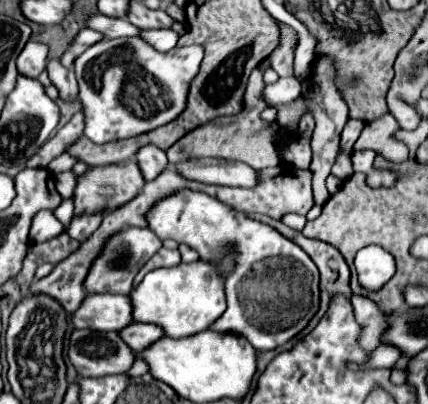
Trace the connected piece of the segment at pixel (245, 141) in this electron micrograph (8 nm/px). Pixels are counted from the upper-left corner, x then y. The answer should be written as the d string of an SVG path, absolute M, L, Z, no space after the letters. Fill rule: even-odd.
M260 67L250 75L248 87L246 87L246 95L244 95L244 109L238 117L220 117L196 131L192 131L192 135L186 135L180 139L180 143L174 143L166 155L170 165L178 163L180 159L188 159L188 157L226 157L226 159L236 159L236 161L244 161L246 165L258 169L264 167L272 167L278 163L278 157L274 153L272 147L262 147L262 139L258 137L246 137L258 131L258 113L264 111L268 107L268 103L264 103L264 99L260 99L260 93L264 91L264 81L262 81L262 73Z

